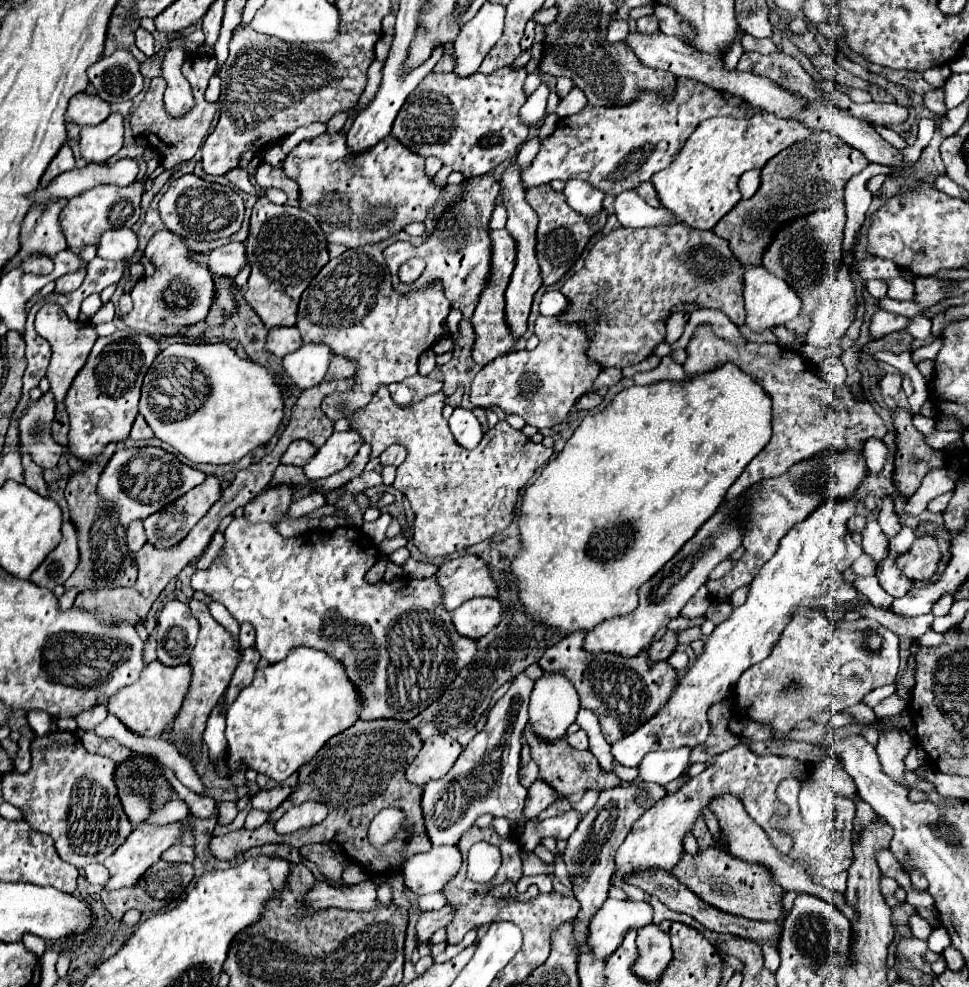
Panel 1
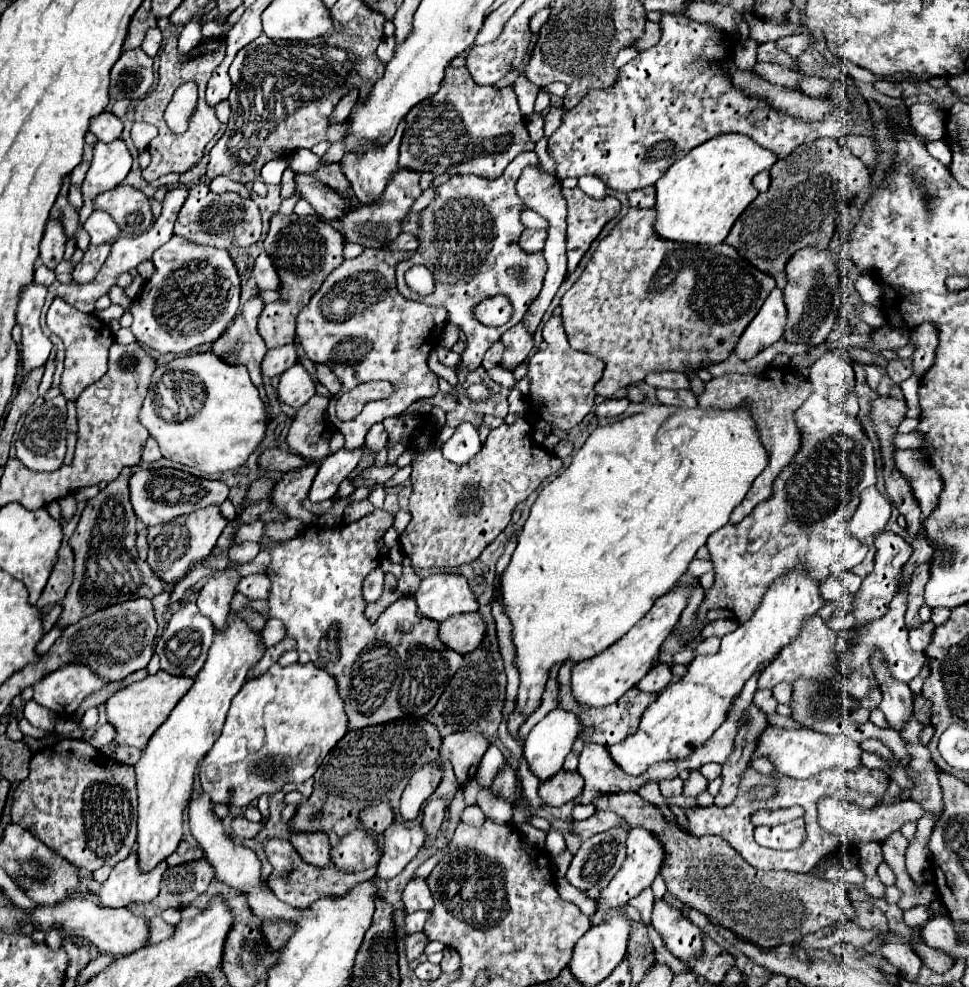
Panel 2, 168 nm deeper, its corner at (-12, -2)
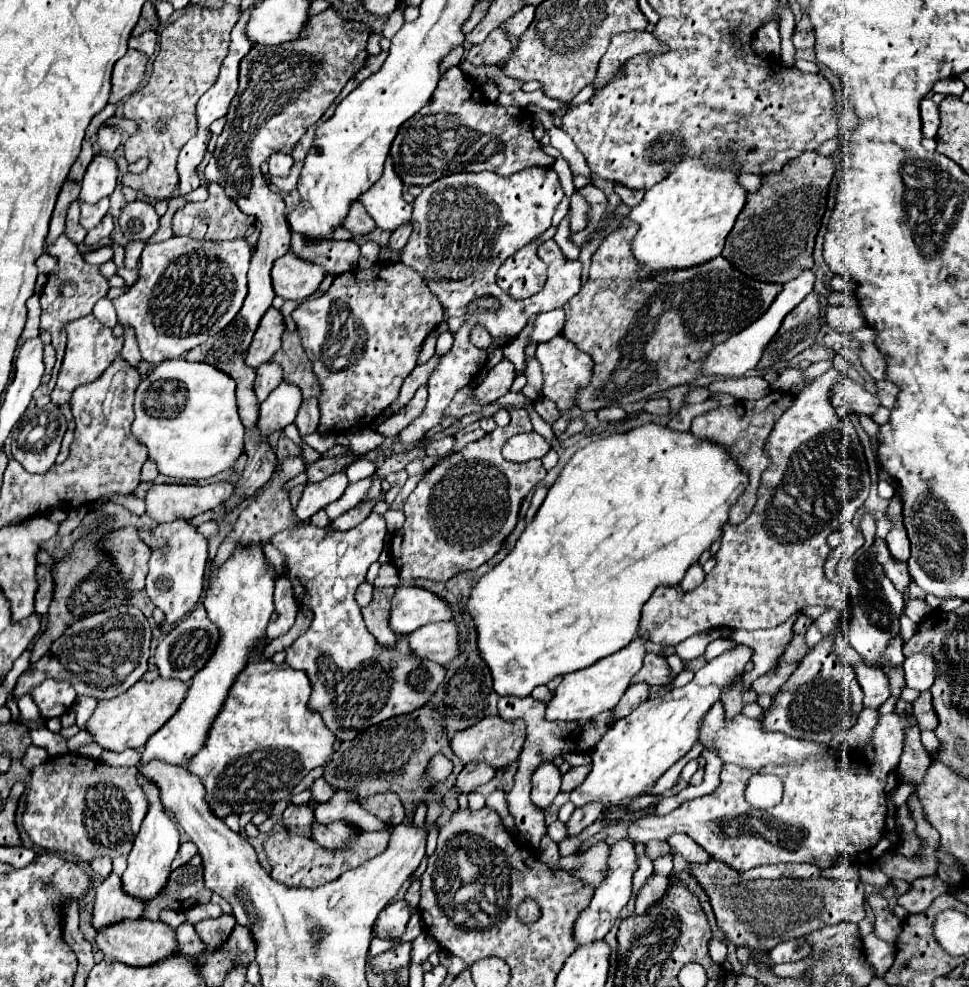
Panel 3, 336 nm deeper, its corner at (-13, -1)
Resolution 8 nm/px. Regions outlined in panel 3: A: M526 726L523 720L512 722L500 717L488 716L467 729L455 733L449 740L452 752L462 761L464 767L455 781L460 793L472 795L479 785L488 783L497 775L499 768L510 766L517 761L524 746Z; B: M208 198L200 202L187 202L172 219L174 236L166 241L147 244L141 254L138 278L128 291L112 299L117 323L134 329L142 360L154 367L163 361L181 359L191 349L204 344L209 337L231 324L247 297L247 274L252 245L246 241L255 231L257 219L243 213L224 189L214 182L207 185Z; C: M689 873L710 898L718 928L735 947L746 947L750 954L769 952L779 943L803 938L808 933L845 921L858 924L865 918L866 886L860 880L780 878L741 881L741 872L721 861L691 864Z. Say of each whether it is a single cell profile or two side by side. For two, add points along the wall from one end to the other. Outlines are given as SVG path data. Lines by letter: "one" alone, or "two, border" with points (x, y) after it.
A: two, border (464, 765), (468, 761), (484, 761), (497, 771)
B: two, border (174, 236), (184, 235), (196, 239), (209, 240), (231, 239), (239, 236), (245, 238)
C: one

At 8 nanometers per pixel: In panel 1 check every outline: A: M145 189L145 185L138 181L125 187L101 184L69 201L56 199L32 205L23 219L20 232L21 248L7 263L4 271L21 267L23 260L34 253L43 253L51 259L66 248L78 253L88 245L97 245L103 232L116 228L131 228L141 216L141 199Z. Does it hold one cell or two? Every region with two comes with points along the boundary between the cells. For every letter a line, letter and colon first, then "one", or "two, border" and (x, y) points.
A: two, border (68, 201), (59, 214), (59, 224), (67, 247)

